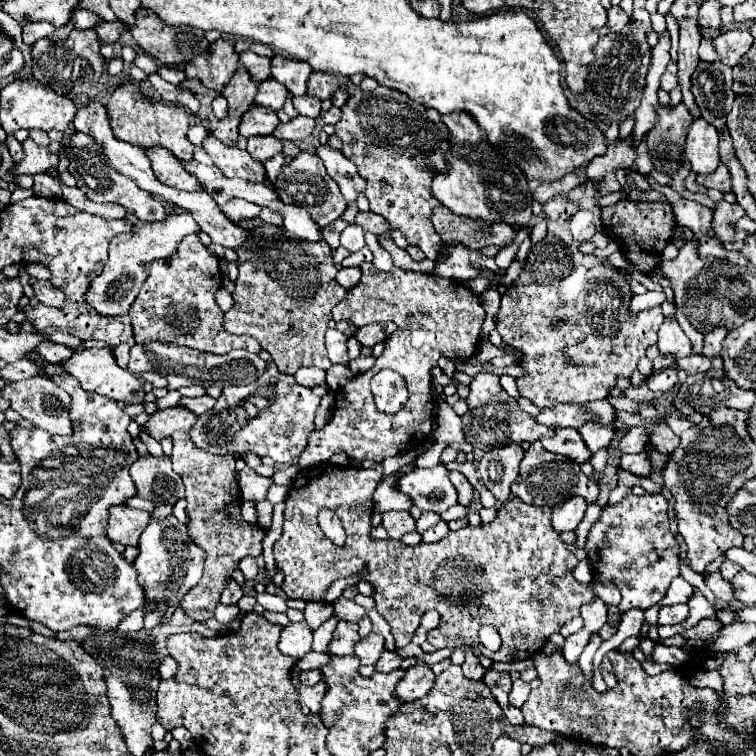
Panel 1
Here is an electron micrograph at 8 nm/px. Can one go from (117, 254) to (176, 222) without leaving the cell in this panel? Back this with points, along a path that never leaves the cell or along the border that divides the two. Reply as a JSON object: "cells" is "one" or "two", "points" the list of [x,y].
{"cells":"one","points":[[149,236]]}

